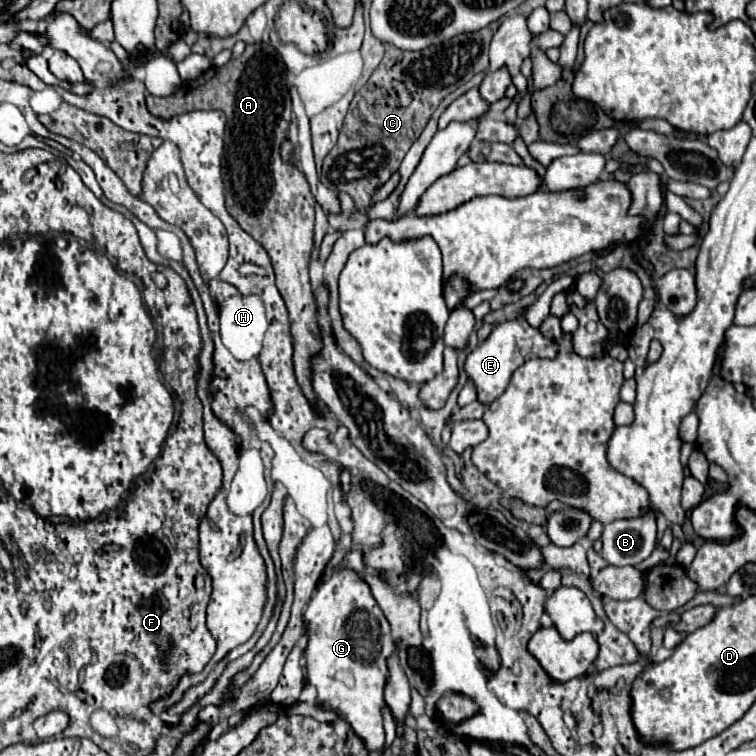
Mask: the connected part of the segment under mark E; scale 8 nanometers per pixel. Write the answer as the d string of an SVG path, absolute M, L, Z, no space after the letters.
M516 317L512 321L498 323L492 329L492 333L488 335L488 339L484 343L480 343L468 355L464 369L478 389L478 401L492 403L496 397L500 397L506 391L510 377L512 377L514 369L518 369L518 365L522 365L528 359L536 359L536 357L552 359L552 357L556 357L556 353L558 353L558 345L552 339L544 337L540 333L540 329L532 327L524 317Z

